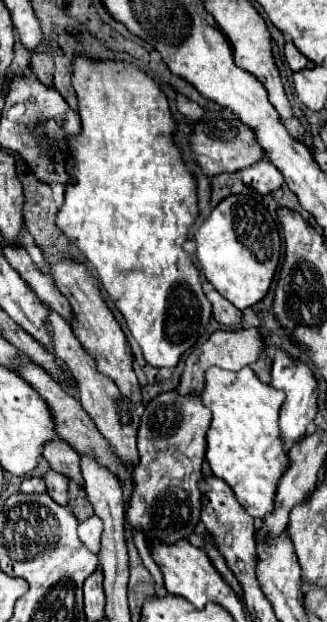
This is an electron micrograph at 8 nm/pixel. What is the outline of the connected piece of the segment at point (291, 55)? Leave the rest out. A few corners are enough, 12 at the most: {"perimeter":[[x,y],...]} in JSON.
{"perimeter":[[293,42],[285,44],[285,60],[293,72],[307,68],[307,58]]}

